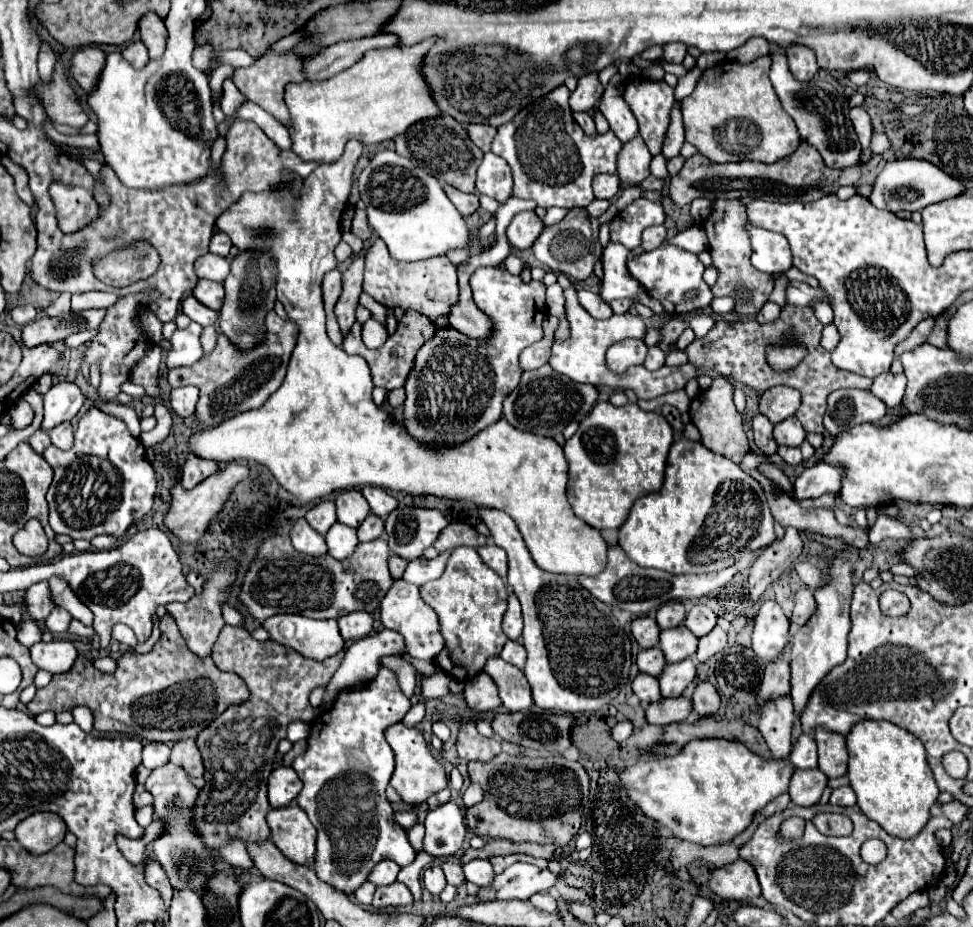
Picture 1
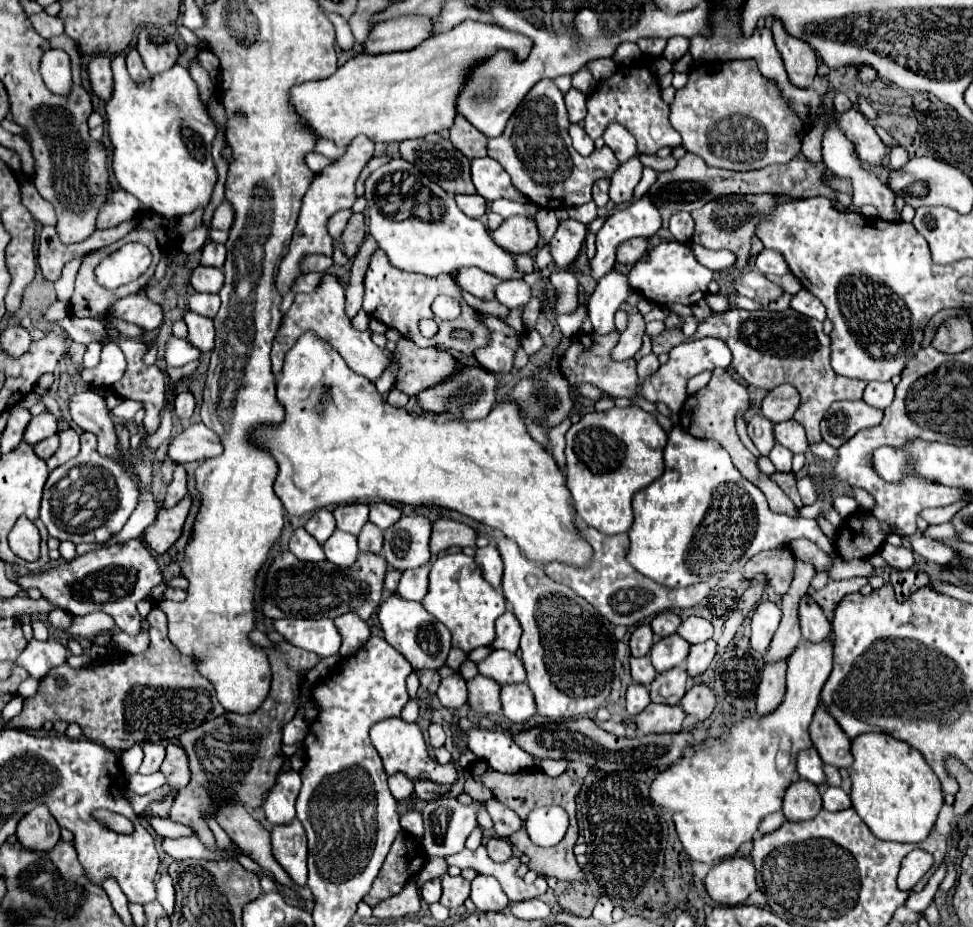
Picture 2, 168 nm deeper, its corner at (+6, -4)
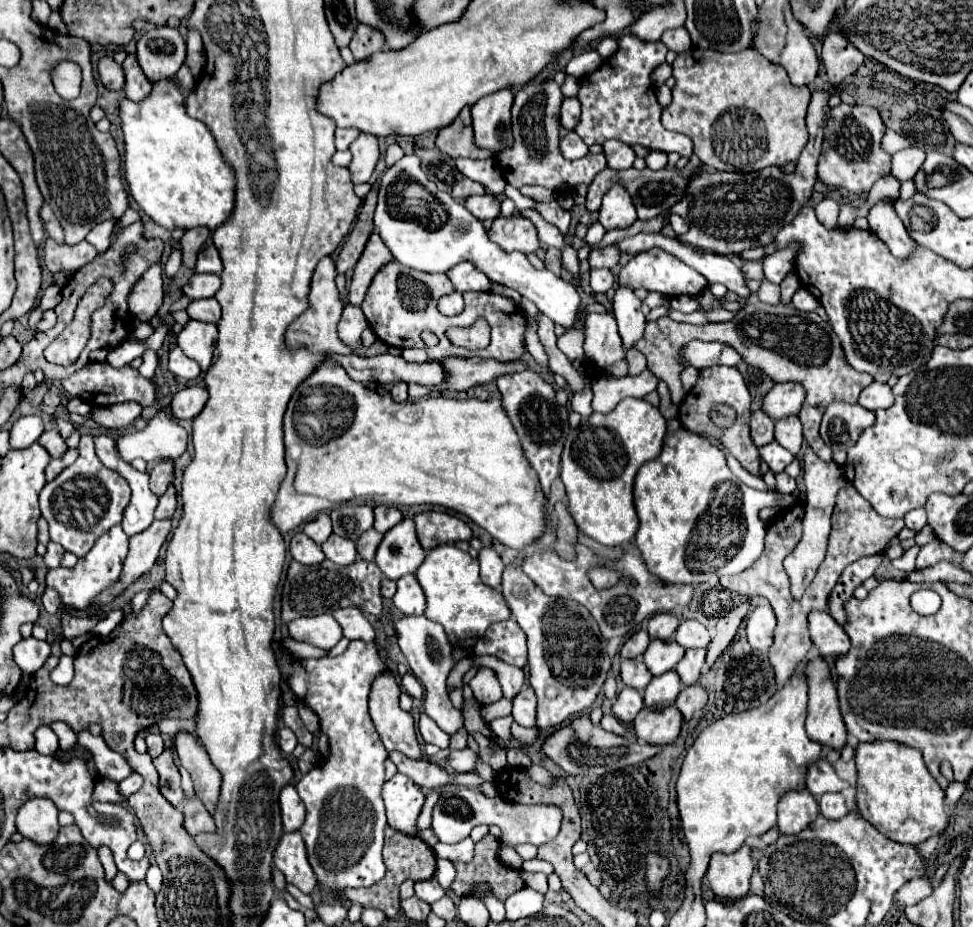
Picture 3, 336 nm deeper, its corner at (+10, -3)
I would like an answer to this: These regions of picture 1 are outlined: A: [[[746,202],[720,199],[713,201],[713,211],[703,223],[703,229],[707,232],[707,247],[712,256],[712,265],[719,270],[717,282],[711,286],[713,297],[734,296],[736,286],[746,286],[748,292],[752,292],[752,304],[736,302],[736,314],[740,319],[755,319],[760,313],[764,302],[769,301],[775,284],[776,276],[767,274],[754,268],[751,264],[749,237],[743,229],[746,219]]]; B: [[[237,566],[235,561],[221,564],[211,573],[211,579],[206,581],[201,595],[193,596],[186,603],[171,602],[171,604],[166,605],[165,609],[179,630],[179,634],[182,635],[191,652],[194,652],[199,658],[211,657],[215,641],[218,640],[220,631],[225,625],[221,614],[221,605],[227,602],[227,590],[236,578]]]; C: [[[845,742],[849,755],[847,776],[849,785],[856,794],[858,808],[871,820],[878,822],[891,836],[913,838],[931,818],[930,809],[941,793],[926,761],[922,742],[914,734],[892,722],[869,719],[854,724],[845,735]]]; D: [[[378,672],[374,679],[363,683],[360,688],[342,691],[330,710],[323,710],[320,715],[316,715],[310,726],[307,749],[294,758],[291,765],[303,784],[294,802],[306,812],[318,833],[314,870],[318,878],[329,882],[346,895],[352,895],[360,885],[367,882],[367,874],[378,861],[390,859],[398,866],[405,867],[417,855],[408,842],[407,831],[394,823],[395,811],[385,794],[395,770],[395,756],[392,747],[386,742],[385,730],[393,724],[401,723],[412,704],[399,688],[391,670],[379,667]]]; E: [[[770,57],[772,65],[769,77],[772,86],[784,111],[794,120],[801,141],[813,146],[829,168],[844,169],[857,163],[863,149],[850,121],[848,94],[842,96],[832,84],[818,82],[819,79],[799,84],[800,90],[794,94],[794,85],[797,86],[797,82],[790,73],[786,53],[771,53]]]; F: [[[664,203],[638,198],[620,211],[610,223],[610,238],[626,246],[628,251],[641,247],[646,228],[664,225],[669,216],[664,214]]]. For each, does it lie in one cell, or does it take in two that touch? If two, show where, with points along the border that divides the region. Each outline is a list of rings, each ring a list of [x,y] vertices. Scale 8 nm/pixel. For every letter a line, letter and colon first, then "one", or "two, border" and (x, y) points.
A: one
B: one
C: one
D: one
E: one
F: one

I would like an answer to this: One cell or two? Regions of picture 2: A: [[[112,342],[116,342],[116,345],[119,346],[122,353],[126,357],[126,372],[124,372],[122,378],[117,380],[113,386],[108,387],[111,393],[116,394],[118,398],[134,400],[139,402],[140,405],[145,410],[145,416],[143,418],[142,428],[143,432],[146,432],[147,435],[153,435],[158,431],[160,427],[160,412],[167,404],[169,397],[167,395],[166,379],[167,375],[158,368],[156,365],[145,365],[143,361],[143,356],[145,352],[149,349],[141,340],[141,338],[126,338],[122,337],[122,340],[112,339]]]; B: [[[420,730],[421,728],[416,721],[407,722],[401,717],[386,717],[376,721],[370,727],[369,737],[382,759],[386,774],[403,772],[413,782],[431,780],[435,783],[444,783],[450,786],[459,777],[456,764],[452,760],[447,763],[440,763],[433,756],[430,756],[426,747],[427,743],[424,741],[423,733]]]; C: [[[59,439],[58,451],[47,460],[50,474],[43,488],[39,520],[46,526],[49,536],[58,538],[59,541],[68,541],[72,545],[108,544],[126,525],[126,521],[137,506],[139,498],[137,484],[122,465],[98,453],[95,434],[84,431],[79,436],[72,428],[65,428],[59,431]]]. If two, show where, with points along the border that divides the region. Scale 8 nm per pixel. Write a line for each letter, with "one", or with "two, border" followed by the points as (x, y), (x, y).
A: one
B: one
C: two, border (79, 436), (80, 449), (78, 453), (50, 471)

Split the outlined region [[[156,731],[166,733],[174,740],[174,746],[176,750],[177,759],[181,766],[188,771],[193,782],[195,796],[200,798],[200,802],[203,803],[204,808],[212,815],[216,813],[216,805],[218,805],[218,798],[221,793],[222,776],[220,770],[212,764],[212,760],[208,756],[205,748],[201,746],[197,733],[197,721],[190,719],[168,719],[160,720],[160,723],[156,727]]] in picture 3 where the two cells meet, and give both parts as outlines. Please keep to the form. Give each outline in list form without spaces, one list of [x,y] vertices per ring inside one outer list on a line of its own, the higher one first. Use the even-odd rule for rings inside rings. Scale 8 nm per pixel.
[[[164,718],[164,720],[160,720],[160,723],[156,727],[156,731],[161,732],[161,734],[166,733],[166,735],[171,736],[173,739],[177,734],[189,733],[199,740],[196,720]]]
[[[177,734],[173,741],[179,763],[190,774],[195,796],[200,798],[204,808],[214,815],[221,793],[220,770],[212,764],[212,760],[205,748],[201,746],[201,742],[191,734]]]

